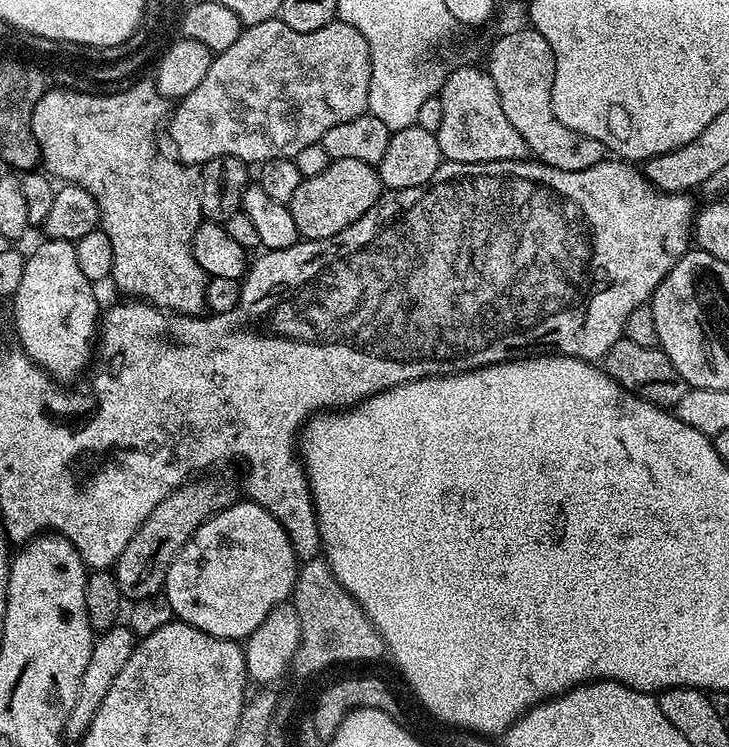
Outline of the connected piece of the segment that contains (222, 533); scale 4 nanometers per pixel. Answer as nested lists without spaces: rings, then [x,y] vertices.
[[[241,499],[241,504],[232,502],[216,515],[198,526],[197,532],[186,541],[173,559],[165,574],[162,594],[170,602],[172,615],[181,624],[189,624],[214,638],[226,638],[244,642],[258,629],[275,607],[285,603],[296,585],[298,557],[290,542],[288,532],[256,501]]]

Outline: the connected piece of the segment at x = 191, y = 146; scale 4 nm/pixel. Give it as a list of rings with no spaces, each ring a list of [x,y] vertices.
[[[278,18],[270,22],[258,22],[258,26],[244,28],[240,33],[238,42],[234,42],[234,46],[215,53],[210,70],[206,70],[206,78],[202,78],[201,84],[195,90],[190,90],[190,94],[183,96],[175,107],[171,109],[170,115],[166,120],[166,128],[168,124],[168,140],[172,143],[173,150],[176,151],[174,153],[175,159],[179,163],[193,166],[203,166],[206,162],[223,156],[238,158],[242,163],[249,166],[259,166],[270,162],[274,158],[282,158],[283,160],[295,159],[298,152],[304,150],[306,146],[319,143],[327,129],[367,113],[370,78],[371,54],[366,38],[350,25],[335,20],[322,27],[321,30],[304,32],[290,30],[290,26],[286,26],[286,22],[282,22]]]

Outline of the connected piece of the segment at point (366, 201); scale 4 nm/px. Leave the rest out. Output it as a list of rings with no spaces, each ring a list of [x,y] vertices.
[[[354,158],[329,160],[322,174],[305,176],[301,179],[298,191],[287,204],[294,218],[294,226],[305,240],[329,240],[346,226],[358,222],[382,194],[380,175],[373,165],[357,162]]]

